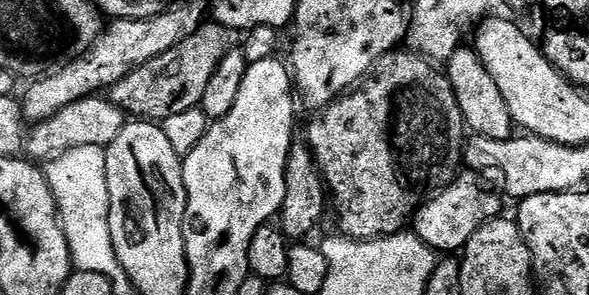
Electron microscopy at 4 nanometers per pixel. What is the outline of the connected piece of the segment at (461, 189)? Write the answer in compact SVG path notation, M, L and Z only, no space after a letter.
M461 174L450 187L437 192L419 208L414 217L415 234L437 254L459 253L487 220L495 220L501 215L500 203L501 197L485 187L475 175Z

